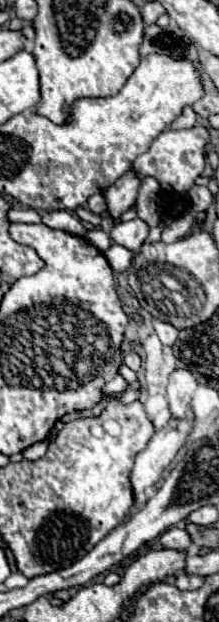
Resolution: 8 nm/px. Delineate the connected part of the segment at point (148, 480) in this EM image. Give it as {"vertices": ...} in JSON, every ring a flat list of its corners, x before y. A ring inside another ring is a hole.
{"vertices":[[188,413,184,419,170,419,166,427,156,431,148,447,136,455,136,465,132,469,132,487,136,495,136,505,146,503,144,487,154,485,168,463,174,459,178,449,186,443,194,427,194,415]]}

